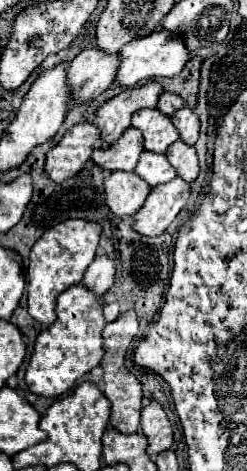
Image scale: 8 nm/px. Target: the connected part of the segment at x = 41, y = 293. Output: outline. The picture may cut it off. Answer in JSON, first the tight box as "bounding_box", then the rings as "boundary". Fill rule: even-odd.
{"bounding_box":[27,219,101,325],"boundary":[[[65,219],[37,239],[37,243],[31,247],[27,265],[27,307],[33,319],[43,325],[51,325],[55,321],[57,295],[83,279],[85,269],[95,259],[99,237],[101,227],[97,223],[85,219]]]}

